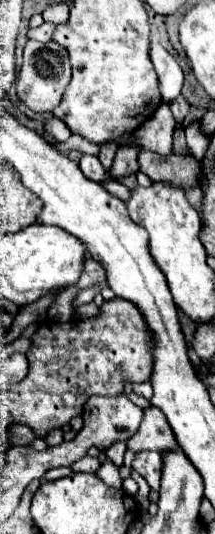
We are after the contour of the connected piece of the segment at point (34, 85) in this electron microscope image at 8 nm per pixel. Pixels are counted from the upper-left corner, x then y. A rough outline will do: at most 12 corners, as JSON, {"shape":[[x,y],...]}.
{"shape":[[28,41],[18,99],[52,113],[70,83],[66,49]]}

